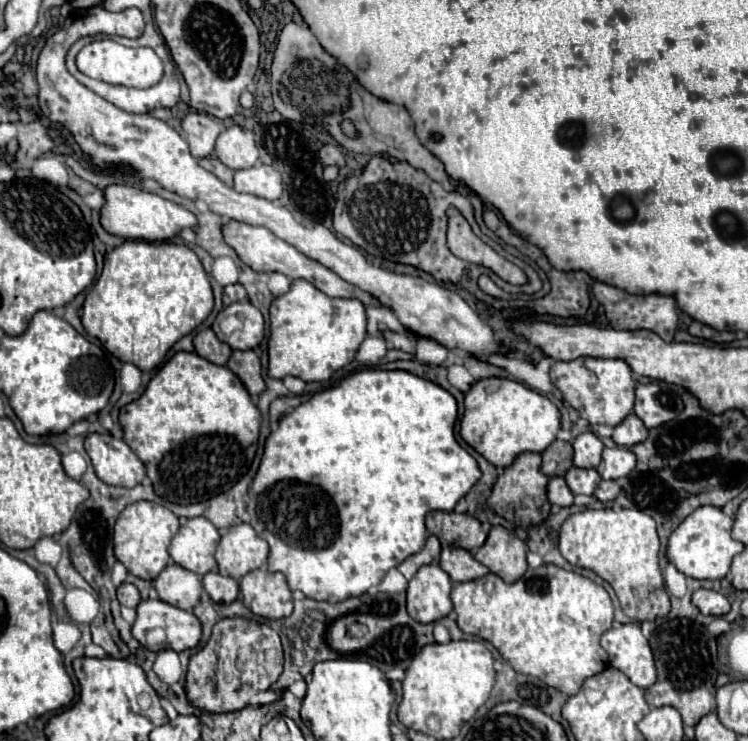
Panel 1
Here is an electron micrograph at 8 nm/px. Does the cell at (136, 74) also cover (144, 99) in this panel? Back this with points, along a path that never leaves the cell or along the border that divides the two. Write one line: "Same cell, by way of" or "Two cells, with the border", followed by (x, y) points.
Two cells, with the border (109, 84), (136, 89), (150, 88), (163, 77), (164, 66), (162, 62)

